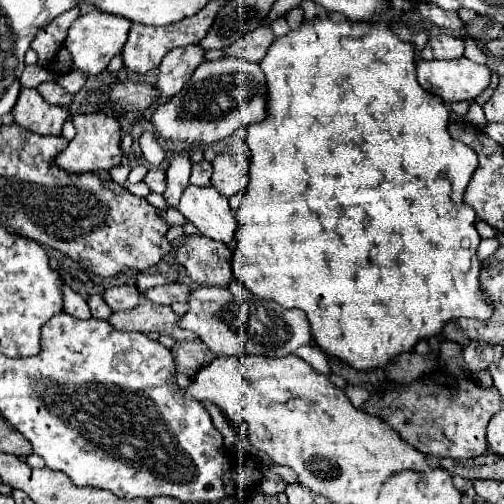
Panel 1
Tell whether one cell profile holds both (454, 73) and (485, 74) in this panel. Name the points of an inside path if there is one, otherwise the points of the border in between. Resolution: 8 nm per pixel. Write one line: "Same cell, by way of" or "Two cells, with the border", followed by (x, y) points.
Same cell, by way of (469, 84)

